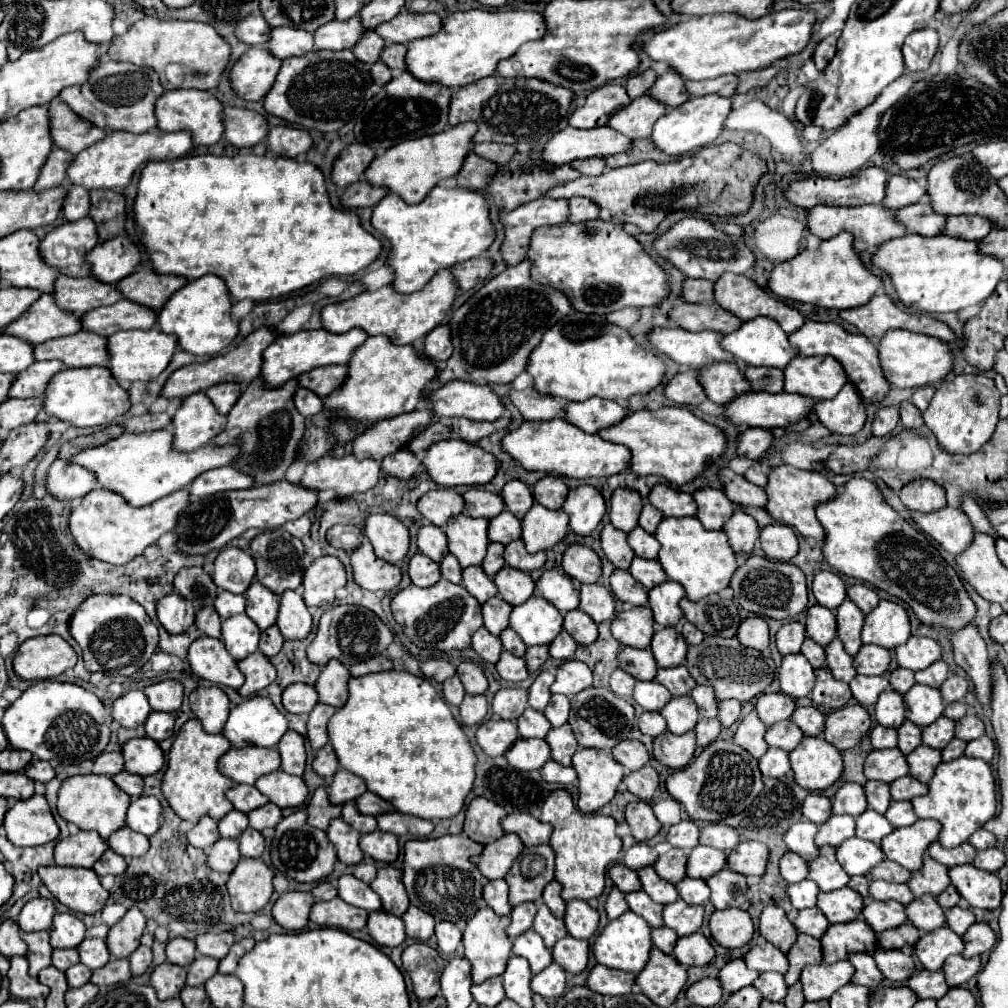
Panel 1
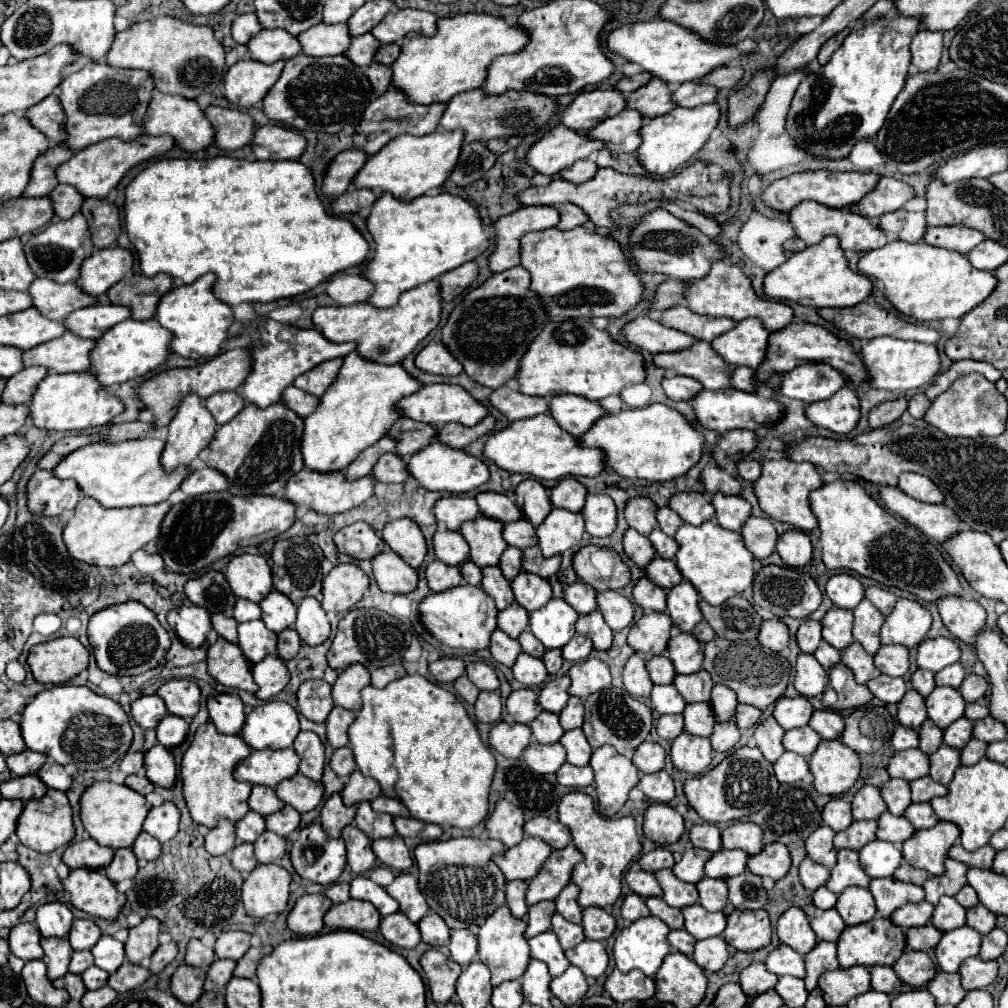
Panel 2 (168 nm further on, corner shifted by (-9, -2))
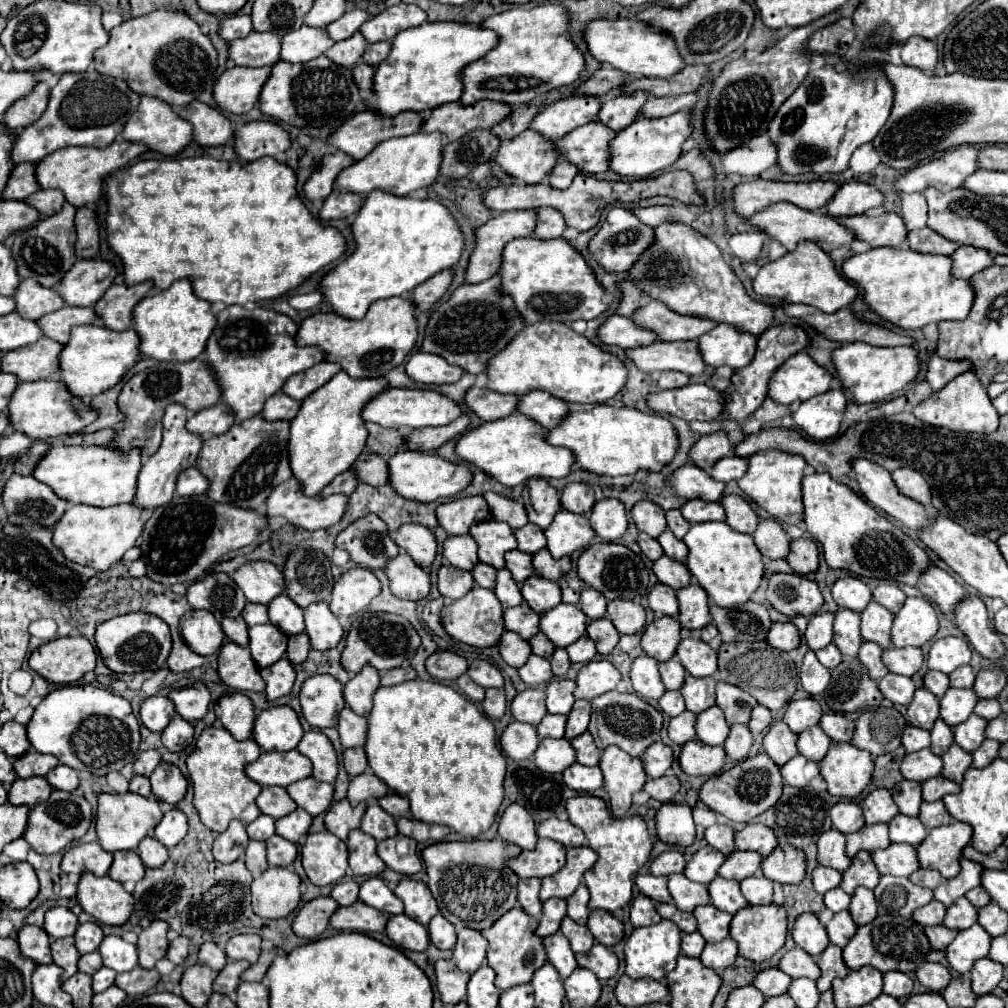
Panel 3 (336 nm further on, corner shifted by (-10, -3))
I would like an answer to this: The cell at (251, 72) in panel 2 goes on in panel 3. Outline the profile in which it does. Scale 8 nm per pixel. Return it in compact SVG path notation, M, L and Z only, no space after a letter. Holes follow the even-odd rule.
M231 66L227 68L215 82L213 96L221 110L233 114L247 114L257 106L261 88L265 80L269 80L273 66L261 68L245 68Z

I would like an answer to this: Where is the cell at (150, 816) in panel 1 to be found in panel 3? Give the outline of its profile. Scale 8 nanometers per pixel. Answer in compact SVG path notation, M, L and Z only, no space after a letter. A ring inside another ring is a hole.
M173 808L173 810L163 814L161 822L153 830L153 836L163 846L173 848L175 844L179 844L185 838L185 832L187 832L187 816L181 810Z

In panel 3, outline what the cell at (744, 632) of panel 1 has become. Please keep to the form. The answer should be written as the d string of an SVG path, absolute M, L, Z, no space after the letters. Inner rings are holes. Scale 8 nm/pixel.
M773 622L767 632L767 644L777 650L795 650L799 646L799 632L791 622Z

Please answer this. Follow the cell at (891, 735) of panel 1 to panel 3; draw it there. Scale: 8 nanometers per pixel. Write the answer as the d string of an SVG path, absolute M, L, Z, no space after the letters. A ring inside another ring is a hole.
M907 726L901 738L903 748L905 746L929 746L929 732L915 728L915 726Z

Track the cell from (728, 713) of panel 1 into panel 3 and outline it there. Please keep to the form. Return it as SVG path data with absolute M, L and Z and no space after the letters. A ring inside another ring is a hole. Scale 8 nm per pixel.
M755 706L751 712L751 718L749 718L749 724L747 724L751 734L765 732L771 726L771 718L773 718L771 710L767 710L765 706Z

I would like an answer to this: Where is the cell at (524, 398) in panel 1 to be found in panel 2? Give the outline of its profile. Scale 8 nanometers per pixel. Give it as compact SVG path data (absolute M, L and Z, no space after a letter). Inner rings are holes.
M498 387L490 393L488 397L490 405L494 409L498 409L502 415L506 415L510 421L518 421L518 419L528 419L540 413L548 413L548 403L546 399L540 397L528 397L522 395L514 389L508 387Z

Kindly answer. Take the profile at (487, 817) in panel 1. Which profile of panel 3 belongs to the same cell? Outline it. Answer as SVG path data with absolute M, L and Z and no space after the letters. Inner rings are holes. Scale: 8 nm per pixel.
M511 804L503 812L497 834L501 840L511 842L511 844L519 846L521 850L533 850L535 842L537 842L535 822L529 816L529 812L525 812L525 808L519 804Z

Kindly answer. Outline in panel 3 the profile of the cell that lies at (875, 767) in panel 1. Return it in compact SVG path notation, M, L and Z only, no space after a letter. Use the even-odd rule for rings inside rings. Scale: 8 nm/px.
M919 750L913 754L905 754L903 762L901 762L901 774L905 780L915 780L915 782L923 782L927 778L933 778L941 772L943 764L941 758L935 756L931 750Z

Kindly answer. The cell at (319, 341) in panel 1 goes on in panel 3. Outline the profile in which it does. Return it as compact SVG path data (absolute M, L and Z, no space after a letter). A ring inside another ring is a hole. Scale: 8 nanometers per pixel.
M227 306L217 314L215 332L207 340L207 362L217 372L223 388L223 402L235 412L237 422L259 414L269 396L281 390L285 380L325 360L317 346L299 346L295 342L297 324L279 312L261 306Z

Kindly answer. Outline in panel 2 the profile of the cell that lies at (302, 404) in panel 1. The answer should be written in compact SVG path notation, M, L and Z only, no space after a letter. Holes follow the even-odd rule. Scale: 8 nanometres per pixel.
M290 385L290 387L286 387L286 389L282 391L280 403L284 403L288 409L292 409L292 411L294 411L296 415L300 415L300 417L308 417L308 415L316 409L318 397L312 397L310 393L300 391L300 389L296 389L294 385Z

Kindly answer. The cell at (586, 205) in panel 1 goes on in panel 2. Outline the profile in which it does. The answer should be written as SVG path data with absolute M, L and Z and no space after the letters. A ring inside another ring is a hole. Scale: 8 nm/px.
M572 203L560 205L558 211L560 211L560 223L556 225L556 229L574 229L588 221L588 217L584 217L584 211L580 211L580 207Z

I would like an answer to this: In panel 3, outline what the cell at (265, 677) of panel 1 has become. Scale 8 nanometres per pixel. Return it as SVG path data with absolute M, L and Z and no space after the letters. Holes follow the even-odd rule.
M281 658L281 660L277 660L277 664L263 668L261 678L267 684L267 688L265 688L267 700L275 700L275 698L281 698L291 692L293 682L295 682L295 670L287 658Z

